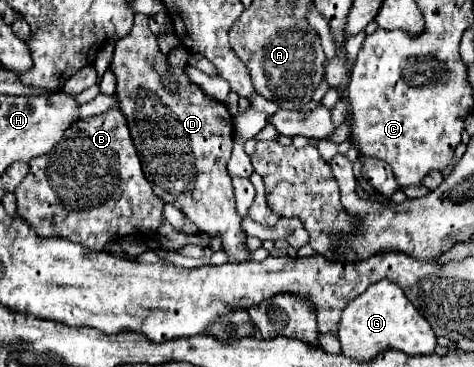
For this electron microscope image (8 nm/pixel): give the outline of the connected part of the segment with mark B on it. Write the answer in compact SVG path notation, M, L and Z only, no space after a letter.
M107 111L89 119L83 119L77 127L67 129L65 137L53 151L29 161L31 171L21 185L17 187L17 211L21 217L25 217L27 223L33 223L33 229L37 229L37 235L45 237L67 237L71 235L71 229L77 229L79 237L105 237L105 227L119 227L119 219L127 221L121 223L121 227L129 227L129 219L135 219L133 227L157 227L163 221L163 199L157 199L153 195L153 189L149 187L149 181L145 179L145 173L141 169L141 161L137 157L135 145L129 135L127 119L121 111Z

